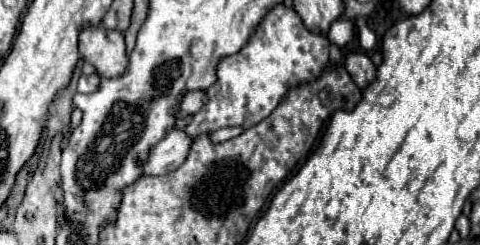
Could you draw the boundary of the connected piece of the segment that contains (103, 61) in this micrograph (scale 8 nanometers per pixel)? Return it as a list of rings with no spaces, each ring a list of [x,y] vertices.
[[[103,25],[85,27],[79,35],[79,53],[91,63],[101,77],[119,77],[127,71],[129,55],[119,31],[107,31]]]

